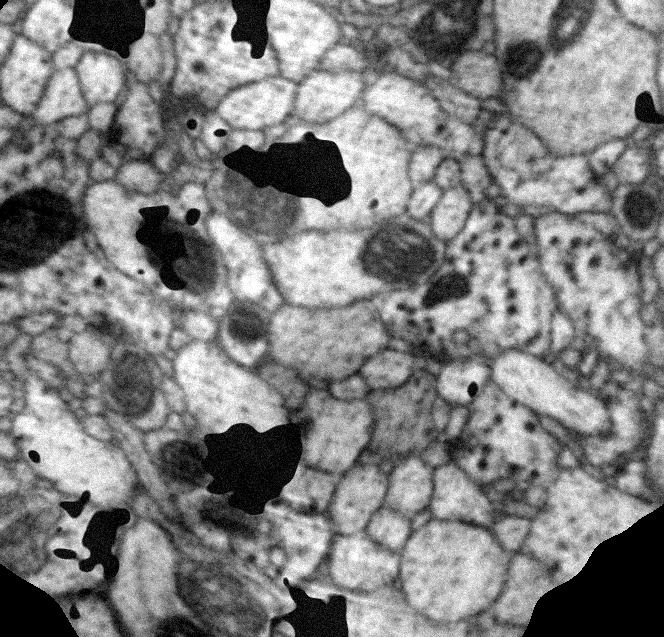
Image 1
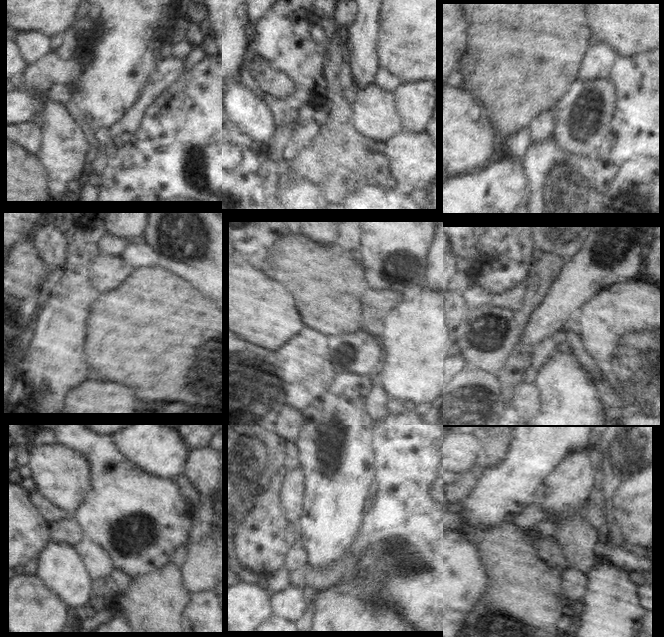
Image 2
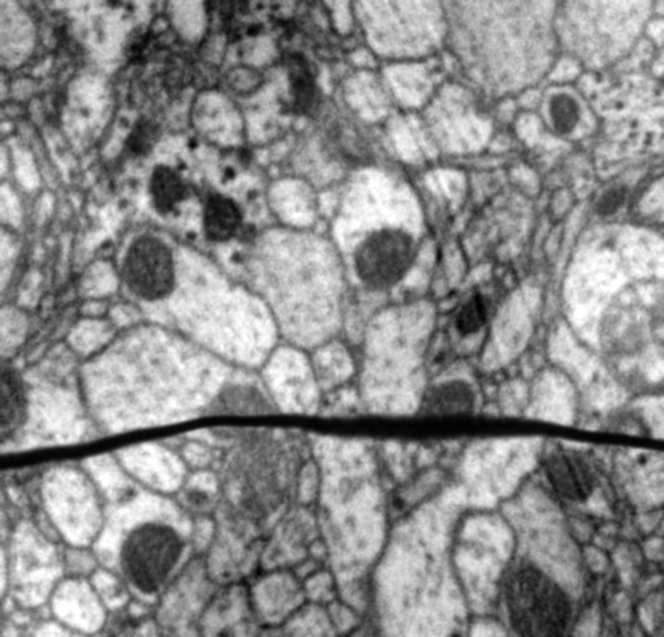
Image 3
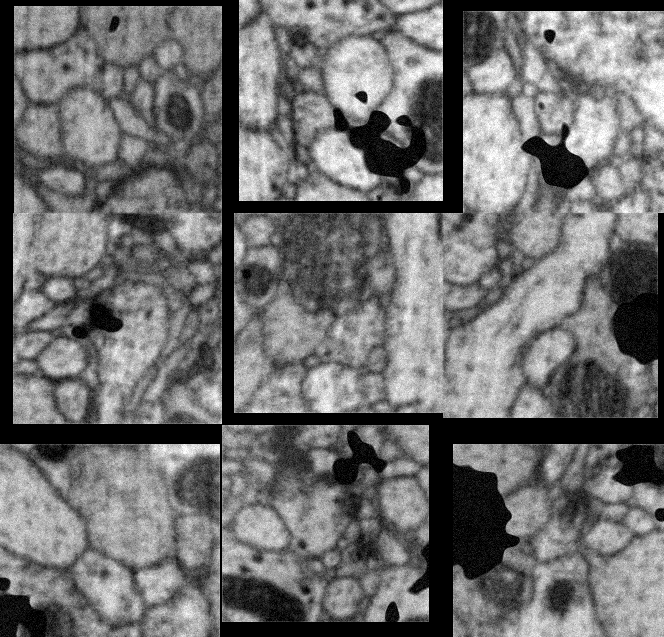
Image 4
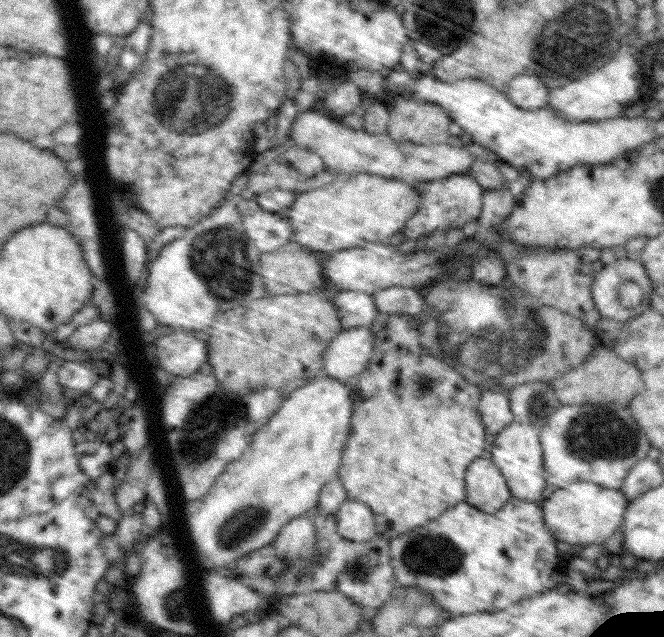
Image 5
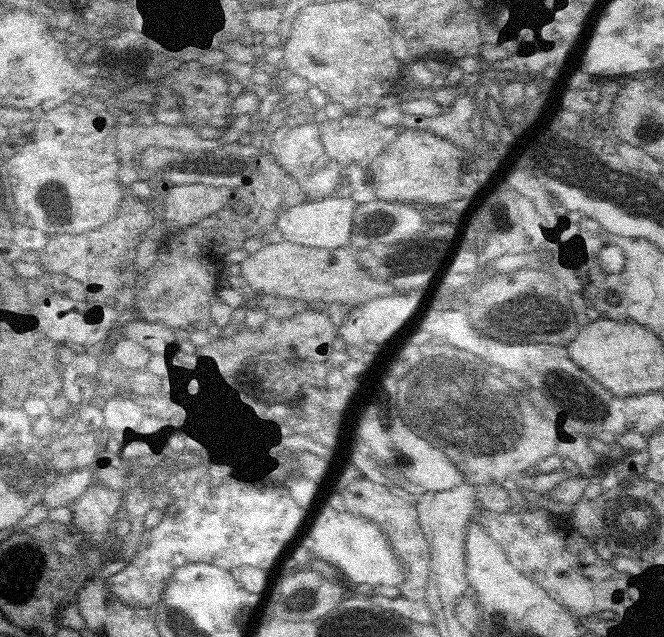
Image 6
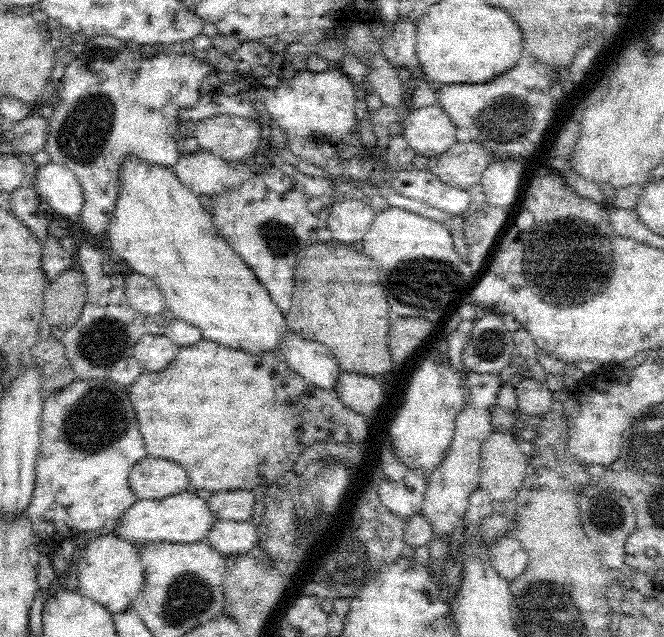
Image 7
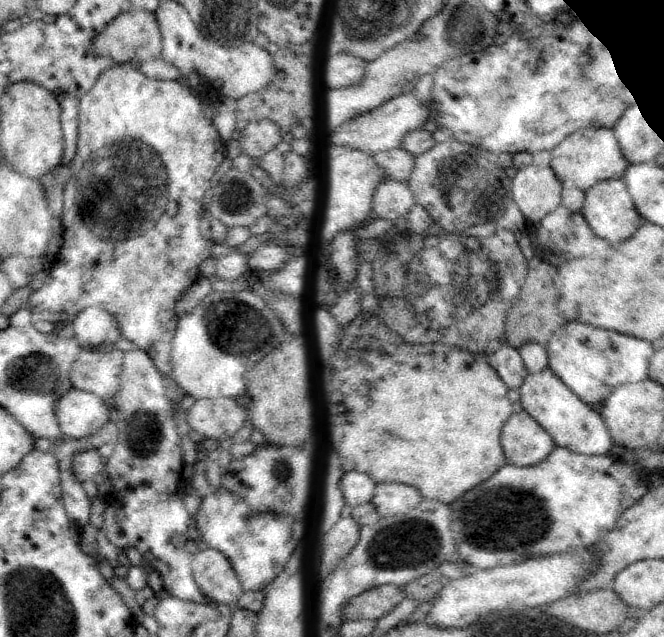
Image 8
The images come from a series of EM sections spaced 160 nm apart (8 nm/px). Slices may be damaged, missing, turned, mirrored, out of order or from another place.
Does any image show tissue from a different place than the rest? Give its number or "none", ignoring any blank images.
6

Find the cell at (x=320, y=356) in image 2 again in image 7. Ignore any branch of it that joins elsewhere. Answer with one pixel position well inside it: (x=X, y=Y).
(x=313, y=361)

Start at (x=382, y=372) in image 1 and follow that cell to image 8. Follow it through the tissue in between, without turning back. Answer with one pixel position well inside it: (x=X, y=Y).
(x=219, y=418)

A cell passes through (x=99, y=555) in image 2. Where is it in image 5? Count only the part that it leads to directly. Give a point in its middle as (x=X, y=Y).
(x=646, y=474)

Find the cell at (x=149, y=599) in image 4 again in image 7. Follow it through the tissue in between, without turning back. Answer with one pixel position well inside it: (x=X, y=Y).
(x=359, y=392)

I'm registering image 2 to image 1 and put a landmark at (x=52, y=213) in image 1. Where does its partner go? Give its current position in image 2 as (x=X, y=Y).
(x=362, y=552)

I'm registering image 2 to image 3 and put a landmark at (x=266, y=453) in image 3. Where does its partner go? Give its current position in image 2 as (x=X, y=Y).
(x=258, y=431)

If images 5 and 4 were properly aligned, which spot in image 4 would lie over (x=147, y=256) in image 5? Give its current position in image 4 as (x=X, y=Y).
(x=40, y=190)

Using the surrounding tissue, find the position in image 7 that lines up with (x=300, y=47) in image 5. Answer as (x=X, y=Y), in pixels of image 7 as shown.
(x=600, y=369)

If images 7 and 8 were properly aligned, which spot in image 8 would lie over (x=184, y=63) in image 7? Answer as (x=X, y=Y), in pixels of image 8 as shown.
(x=176, y=636)

